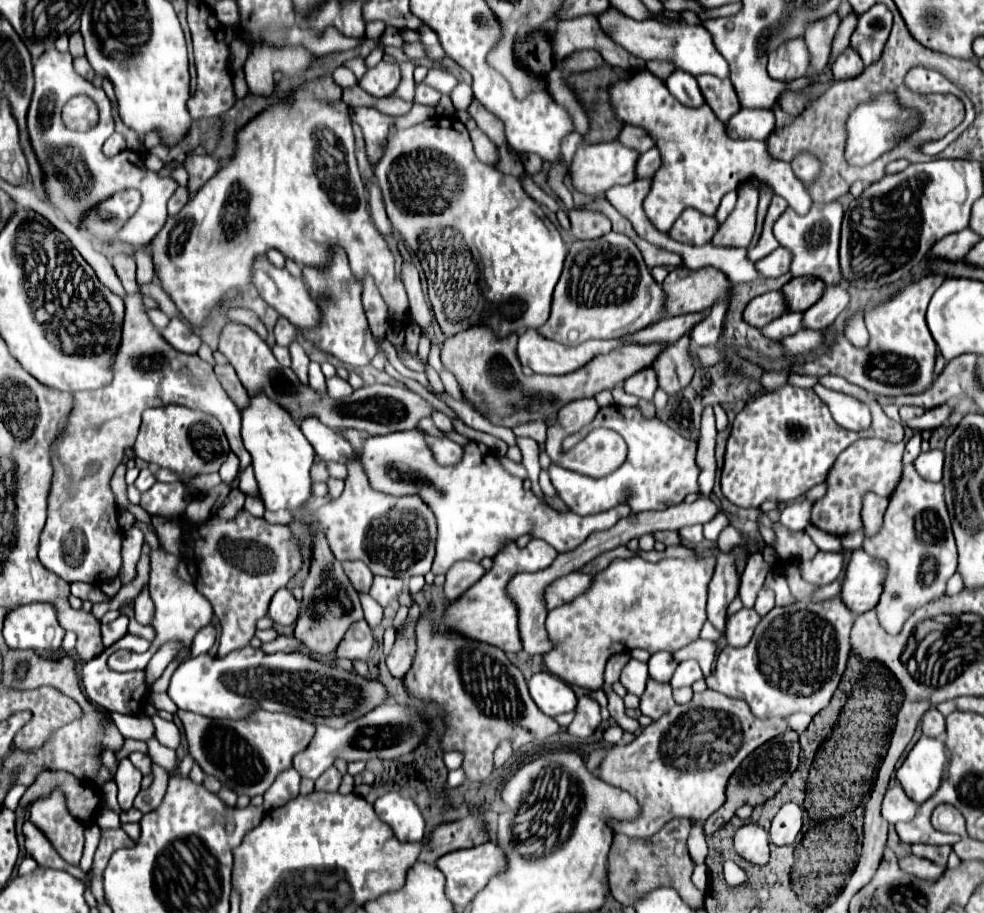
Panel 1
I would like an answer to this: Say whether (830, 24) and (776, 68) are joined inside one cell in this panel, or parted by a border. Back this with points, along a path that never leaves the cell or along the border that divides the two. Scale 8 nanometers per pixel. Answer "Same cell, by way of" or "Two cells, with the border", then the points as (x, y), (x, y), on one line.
Two cells, with the border (804, 36), (805, 41), (807, 42), (807, 47), (810, 49), (811, 52), (811, 72)

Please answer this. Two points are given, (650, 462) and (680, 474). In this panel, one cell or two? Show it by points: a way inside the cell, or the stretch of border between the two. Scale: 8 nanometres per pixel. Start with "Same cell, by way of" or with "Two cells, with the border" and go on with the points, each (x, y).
Same cell, by way of (668, 472)

